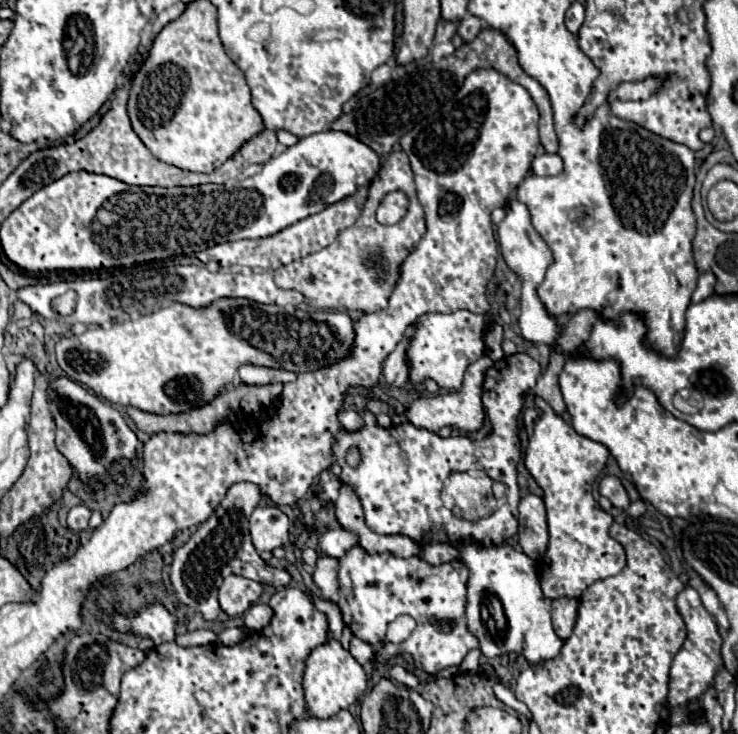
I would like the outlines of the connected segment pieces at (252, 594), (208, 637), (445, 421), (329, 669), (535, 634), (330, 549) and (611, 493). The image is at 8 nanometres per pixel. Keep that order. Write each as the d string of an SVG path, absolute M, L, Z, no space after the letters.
M241 576L225 578L219 590L219 604L229 616L241 616L261 596L261 584Z
M195 630L195 632L176 635L175 638L179 646L203 646L203 644L213 644L216 641L217 635L211 630Z
M485 354L475 364L471 364L467 368L461 390L439 394L439 396L421 396L421 398L413 400L411 406L407 408L409 422L415 424L417 428L425 428L425 430L431 430L431 432L437 432L443 426L453 426L453 428L459 428L459 430L465 430L465 432L479 430L481 424L483 424L483 418L485 418L483 404L481 404L481 386L483 386L483 376L491 366L493 366L493 360Z
M331 638L325 644L311 650L305 660L303 672L303 696L309 712L317 718L331 718L337 710L349 708L367 688L367 676L361 664L341 646L339 640Z
M509 544L463 546L461 560L469 568L467 628L479 640L481 652L487 658L515 654L531 664L555 658L563 640L551 626L551 600L541 592L535 562Z
M343 528L327 530L327 532L319 534L321 552L327 556L333 556L333 558L341 558L355 544L357 544L357 536L353 536L351 532L343 530Z
M603 476L601 482L599 482L599 494L609 498L609 502L615 506L615 508L629 508L629 496L621 484L621 480L617 476Z

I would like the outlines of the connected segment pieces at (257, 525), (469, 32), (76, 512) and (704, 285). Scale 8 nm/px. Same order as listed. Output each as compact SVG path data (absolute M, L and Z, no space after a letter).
M277 506L257 508L251 514L251 538L259 552L273 552L289 543L291 521Z
M467 14L467 16L459 22L459 30L457 30L457 34L459 34L465 42L471 42L471 40L479 34L481 28L483 28L483 22L481 22L477 16Z
M77 504L69 510L69 516L67 516L67 524L71 530L79 532L79 530L87 530L87 524L89 524L89 518L91 518L91 510L85 506L85 504Z
M701 274L701 276L699 276L699 282L697 282L697 288L695 288L693 296L691 296L691 302L697 304L697 302L709 298L709 296L713 294L713 286L715 286L713 274Z

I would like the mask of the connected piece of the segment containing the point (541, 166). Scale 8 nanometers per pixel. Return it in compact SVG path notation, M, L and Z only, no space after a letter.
M541 154L533 160L531 168L537 176L557 176L563 172L563 160L559 154Z

